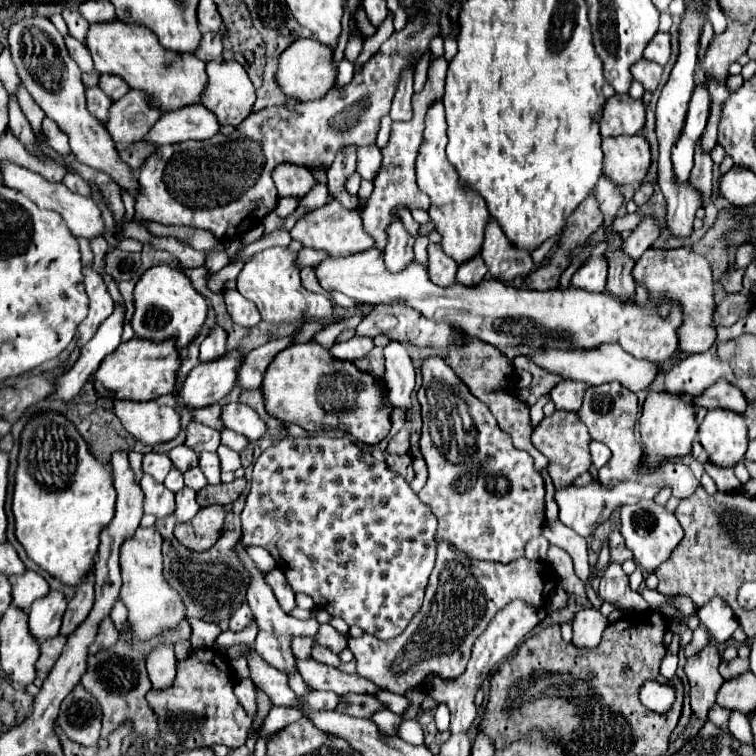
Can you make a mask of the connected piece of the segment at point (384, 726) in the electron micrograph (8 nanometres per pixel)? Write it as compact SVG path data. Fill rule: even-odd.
M382 709L382 711L376 711L374 715L372 715L372 721L378 725L378 729L382 731L382 733L386 733L386 735L396 735L396 727L398 727L398 721L400 721L402 717L400 715L396 715L396 713L392 713L392 711L388 711L388 709Z

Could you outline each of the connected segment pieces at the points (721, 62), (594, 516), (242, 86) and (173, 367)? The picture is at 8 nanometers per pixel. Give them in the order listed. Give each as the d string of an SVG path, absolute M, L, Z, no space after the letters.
M728 25L728 29L722 35L714 35L706 59L704 59L704 79L702 83L708 83L706 75L712 73L716 81L724 81L728 77L728 65L736 61L742 53L748 49L748 37L754 33L754 29L746 29L746 25Z
M592 481L588 485L574 485L574 483L570 483L566 487L556 487L554 501L560 507L560 521L566 527L574 529L578 535L588 537L588 535L594 533L594 529L602 521L606 521L612 515L612 511L616 507L638 503L640 499L654 499L658 495L658 491L660 491L658 485L642 485L638 481L622 481L622 483L612 485L612 487L604 487L598 481Z
M210 61L208 63L208 83L200 97L200 103L218 117L220 125L238 127L250 115L254 101L256 101L254 85L250 77L246 75L246 69L238 61L224 61L224 63Z
M134 337L122 343L110 357L102 361L102 365L94 375L94 385L98 395L102 397L150 401L174 391L176 373L180 365L182 365L182 355L178 353L174 341L148 341Z

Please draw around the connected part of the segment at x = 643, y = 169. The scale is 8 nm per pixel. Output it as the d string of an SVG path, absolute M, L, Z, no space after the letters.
M620 135L602 141L604 151L604 173L616 185L642 183L650 167L648 141L640 135Z

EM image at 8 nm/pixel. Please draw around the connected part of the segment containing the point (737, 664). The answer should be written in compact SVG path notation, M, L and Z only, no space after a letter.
M730 659L730 661L720 661L720 667L718 667L720 675L726 679L726 677L736 677L738 673L744 673L748 671L748 659Z

